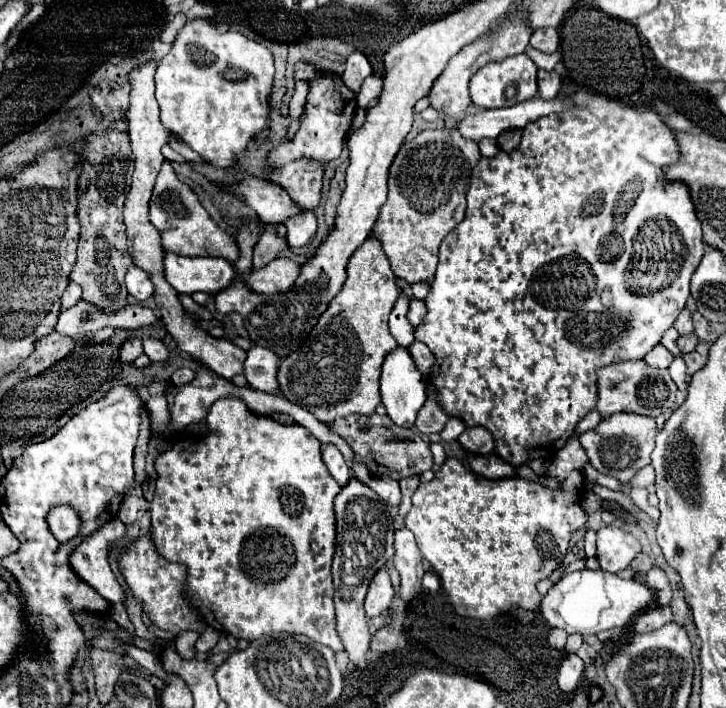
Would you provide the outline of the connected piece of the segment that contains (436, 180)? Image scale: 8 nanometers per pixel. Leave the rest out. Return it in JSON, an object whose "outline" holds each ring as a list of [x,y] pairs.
{"outline":[[[429,131],[419,133],[413,141],[403,143],[391,169],[389,169],[389,197],[381,207],[373,235],[381,239],[383,251],[391,261],[391,269],[397,277],[407,283],[431,281],[437,267],[437,251],[445,235],[463,219],[465,215],[465,193],[469,187],[469,177],[481,153],[475,141],[447,141],[443,151],[443,139],[429,139]]]}

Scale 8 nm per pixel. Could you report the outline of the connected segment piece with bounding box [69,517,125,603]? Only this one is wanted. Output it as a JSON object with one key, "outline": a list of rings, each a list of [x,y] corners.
{"outline":[[[115,517],[85,537],[69,555],[71,569],[109,603],[123,601],[123,589],[107,563],[107,539],[121,537],[125,537],[125,525]]]}

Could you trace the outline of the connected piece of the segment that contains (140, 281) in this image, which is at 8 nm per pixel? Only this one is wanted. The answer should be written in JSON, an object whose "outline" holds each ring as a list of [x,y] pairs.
{"outline":[[[131,265],[131,267],[127,269],[125,285],[127,285],[129,295],[133,295],[137,301],[147,301],[147,299],[153,297],[153,293],[155,293],[155,285],[153,285],[149,273],[143,271],[143,269],[137,267],[137,265]]]}

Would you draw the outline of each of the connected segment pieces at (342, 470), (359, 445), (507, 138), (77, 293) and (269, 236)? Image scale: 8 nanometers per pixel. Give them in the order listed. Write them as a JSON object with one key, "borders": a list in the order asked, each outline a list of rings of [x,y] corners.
{"borders":[[[[321,445],[321,453],[323,453],[323,463],[327,465],[329,473],[337,479],[337,483],[341,487],[345,487],[349,483],[349,479],[351,479],[351,471],[343,461],[341,451],[335,445]]],[[[349,415],[349,417],[341,417],[341,419],[333,421],[333,425],[329,425],[329,427],[353,447],[353,451],[357,453],[357,461],[365,463],[369,467],[369,471],[377,473],[379,477],[387,475],[387,477],[393,477],[399,481],[403,477],[421,475],[423,471],[433,467],[433,453],[429,449],[429,443],[423,441],[419,435],[415,435],[411,429],[393,425],[393,421],[387,415],[385,417]]],[[[513,129],[513,131],[505,131],[505,133],[501,133],[501,135],[497,137],[499,149],[501,149],[501,151],[507,151],[507,153],[509,153],[511,149],[517,149],[519,141],[521,141],[521,131],[519,131],[519,129]]],[[[69,283],[65,293],[63,293],[63,309],[69,309],[71,305],[75,305],[81,299],[81,287],[77,283]]],[[[267,223],[263,235],[259,237],[255,245],[255,255],[253,255],[253,268],[260,269],[275,257],[281,257],[287,251],[287,233],[283,223]]]]}

